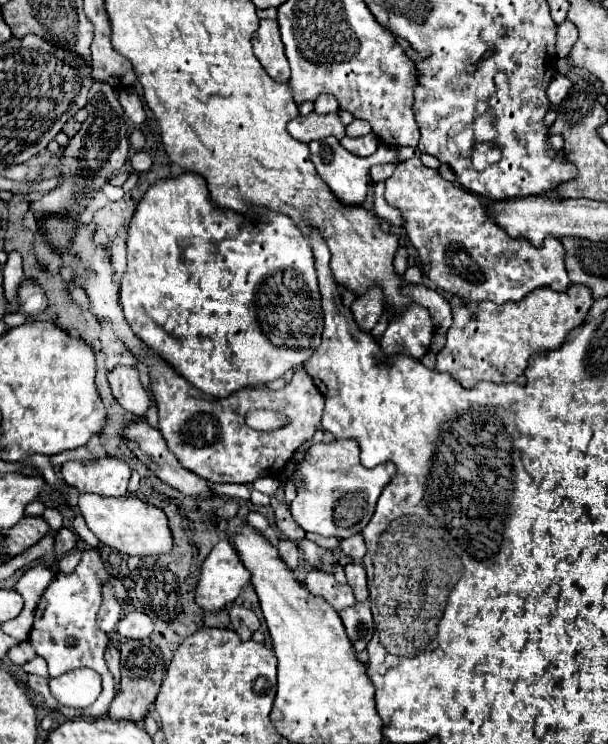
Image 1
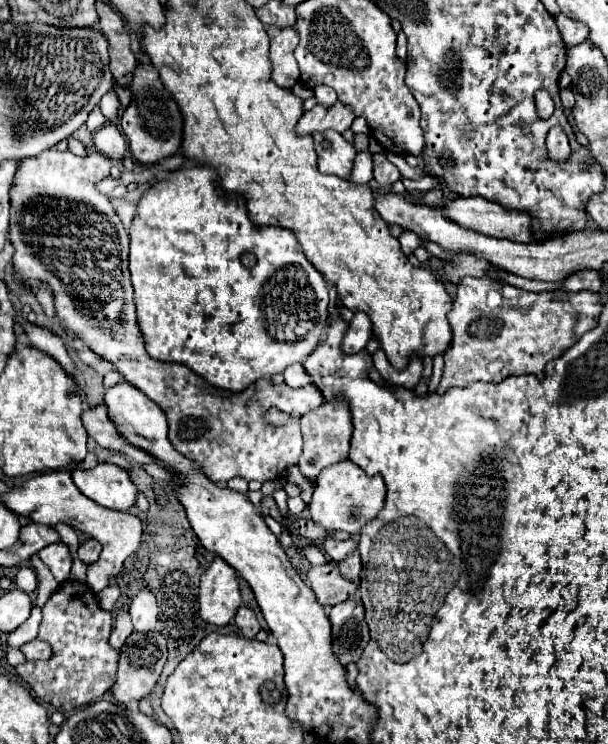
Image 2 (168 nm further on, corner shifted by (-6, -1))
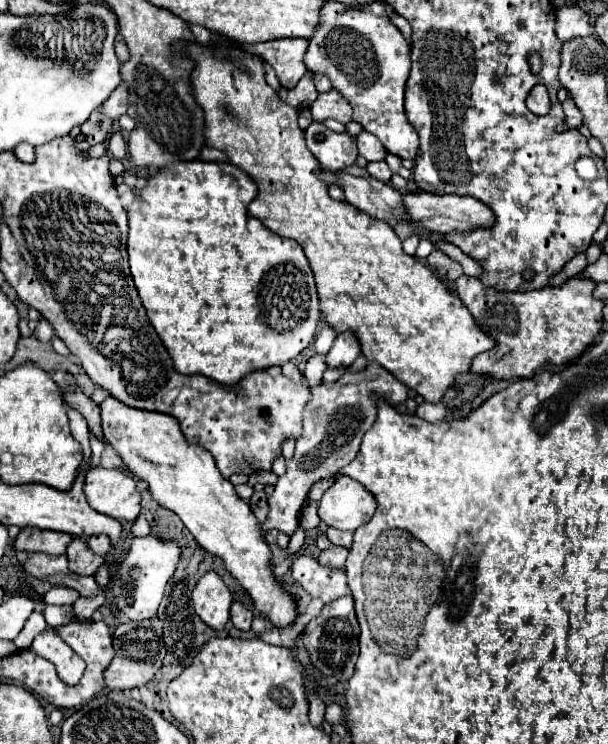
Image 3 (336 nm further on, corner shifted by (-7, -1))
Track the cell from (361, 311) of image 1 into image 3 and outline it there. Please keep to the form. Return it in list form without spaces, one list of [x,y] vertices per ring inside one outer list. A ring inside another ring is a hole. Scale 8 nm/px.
[[[346,332],[334,340],[334,346],[326,354],[324,362],[328,362],[328,368],[348,368],[354,364],[358,356],[360,356],[360,344],[352,336],[352,332]]]

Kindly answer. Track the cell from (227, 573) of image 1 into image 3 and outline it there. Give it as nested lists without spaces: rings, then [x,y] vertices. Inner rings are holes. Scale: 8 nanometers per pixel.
[[[208,572],[198,580],[192,590],[192,604],[204,624],[214,630],[224,630],[230,618],[232,594],[216,572]]]

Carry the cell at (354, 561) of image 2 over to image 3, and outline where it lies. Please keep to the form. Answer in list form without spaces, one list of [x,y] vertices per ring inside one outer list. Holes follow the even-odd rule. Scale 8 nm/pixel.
[[[330,546],[328,550],[322,550],[318,556],[318,562],[326,568],[344,568],[344,562],[348,558],[348,550],[346,548],[338,548],[338,546]]]

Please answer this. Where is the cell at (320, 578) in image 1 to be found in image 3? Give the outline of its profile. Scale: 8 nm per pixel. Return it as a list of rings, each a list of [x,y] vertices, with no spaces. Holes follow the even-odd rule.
[[[298,556],[292,562],[292,578],[298,582],[310,596],[320,598],[324,604],[346,596],[348,584],[344,570],[330,570],[316,562],[310,556]]]

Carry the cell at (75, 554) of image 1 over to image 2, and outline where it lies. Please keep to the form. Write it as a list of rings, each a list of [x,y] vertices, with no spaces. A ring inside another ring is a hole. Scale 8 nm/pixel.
[[[87,540],[79,546],[79,560],[85,564],[93,564],[101,554],[101,546],[95,540]]]

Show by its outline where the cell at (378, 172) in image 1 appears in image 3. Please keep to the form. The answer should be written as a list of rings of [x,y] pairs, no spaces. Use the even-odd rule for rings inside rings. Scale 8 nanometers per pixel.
[[[380,160],[380,162],[370,162],[368,166],[366,166],[366,170],[376,178],[376,180],[380,180],[380,182],[390,182],[390,176],[392,176],[392,172],[390,172],[390,168],[388,168],[388,164],[384,162],[384,160]]]

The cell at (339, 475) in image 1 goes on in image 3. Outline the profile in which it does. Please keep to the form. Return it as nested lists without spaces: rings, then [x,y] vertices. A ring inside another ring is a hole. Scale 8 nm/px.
[[[348,476],[338,478],[320,500],[320,520],[332,528],[354,532],[358,526],[366,524],[376,510],[376,500],[360,482]]]

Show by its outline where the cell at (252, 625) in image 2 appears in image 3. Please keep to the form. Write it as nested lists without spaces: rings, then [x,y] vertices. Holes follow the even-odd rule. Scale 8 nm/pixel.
[[[240,602],[232,604],[232,608],[230,608],[230,620],[232,620],[232,624],[238,630],[250,630],[252,618],[254,618],[254,614],[248,608],[244,608]]]

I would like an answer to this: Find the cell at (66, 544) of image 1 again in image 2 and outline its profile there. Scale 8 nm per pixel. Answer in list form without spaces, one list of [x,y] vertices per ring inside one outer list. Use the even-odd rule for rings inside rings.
[[[63,542],[51,544],[39,552],[39,558],[45,562],[45,566],[51,570],[57,582],[63,582],[69,578],[71,570],[71,550],[63,546]]]

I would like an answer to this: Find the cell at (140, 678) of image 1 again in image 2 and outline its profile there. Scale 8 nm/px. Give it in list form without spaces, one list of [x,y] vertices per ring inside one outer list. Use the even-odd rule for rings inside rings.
[[[157,630],[147,632],[147,634],[133,632],[127,638],[127,642],[123,644],[119,656],[121,658],[119,658],[117,682],[111,688],[113,694],[115,694],[115,700],[121,702],[121,704],[129,704],[129,702],[139,702],[139,700],[147,698],[151,694],[151,690],[155,688],[155,684],[161,676],[161,670],[167,662],[167,642],[165,642],[163,634],[157,632]]]

